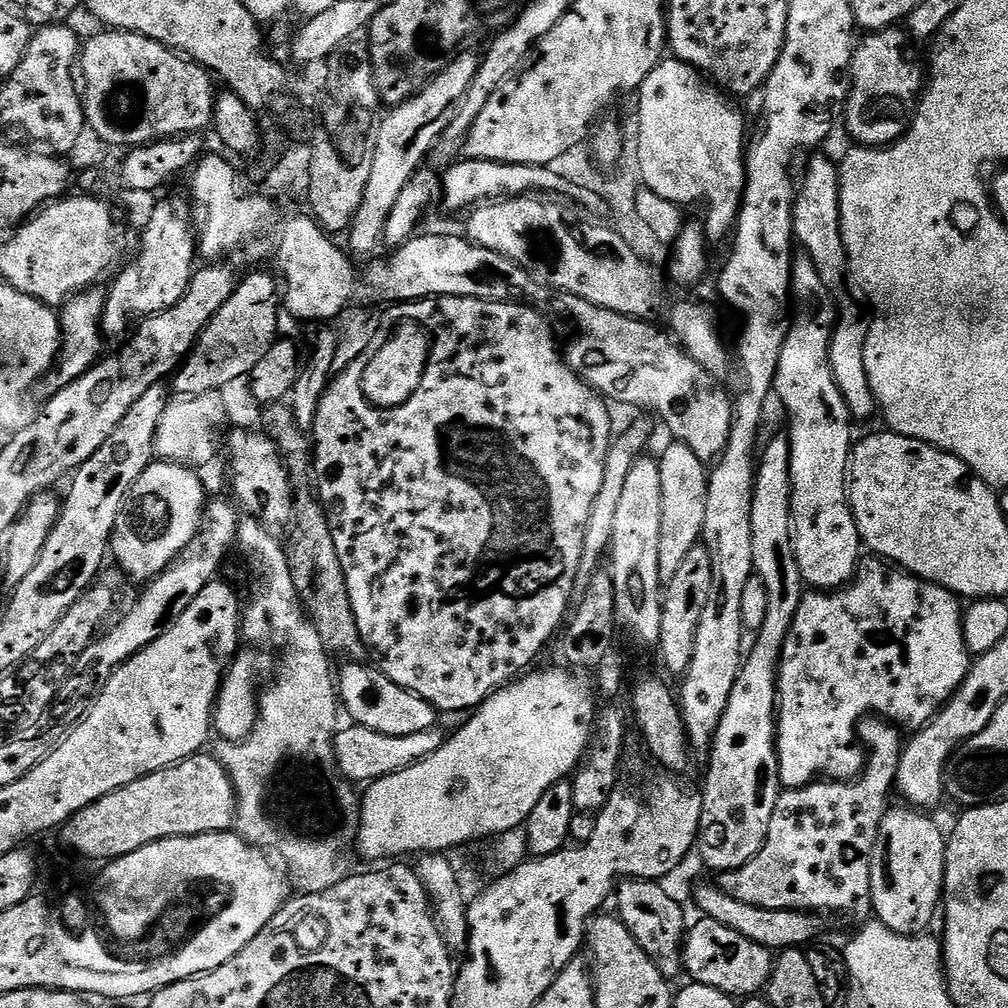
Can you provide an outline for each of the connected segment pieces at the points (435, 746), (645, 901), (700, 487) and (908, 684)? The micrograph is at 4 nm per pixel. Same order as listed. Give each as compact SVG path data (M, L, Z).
M359 726L351 727L341 727L338 732L338 763L341 773L349 781L371 782L380 780L383 776L406 770L410 766L422 762L426 757L433 756L444 745L446 739L445 733L440 733L439 727L421 730L419 734L406 734L405 736L378 734L378 730Z
M624 878L619 881L614 893L614 904L620 907L618 918L634 934L638 946L658 966L658 970L669 982L684 972L684 937L686 923L680 904L664 889L663 883L654 880L633 880Z
M672 442L669 445L669 448L661 456L658 456L660 473L662 474L662 539L658 545L658 566L660 567L661 581L664 582L674 578L674 574L680 563L686 558L687 552L694 550L694 546L701 543L706 522L706 494L708 493L710 475L705 461L700 460L698 454L694 454L694 450L690 450L690 446L686 446L683 442Z
M880 558L861 559L855 576L842 588L835 590L805 591L798 606L798 614L792 623L790 634L780 650L780 666L776 677L776 694L778 697L778 715L776 718L776 753L780 763L780 782L785 789L805 788L817 778L826 780L857 779L863 773L866 752L858 743L858 729L861 719L875 714L901 729L919 730L934 719L936 713L947 704L948 699L960 689L966 674L972 668L973 657L964 641L964 612L961 597L954 595L949 588L932 584L929 580L920 580L903 570L894 570L891 563Z

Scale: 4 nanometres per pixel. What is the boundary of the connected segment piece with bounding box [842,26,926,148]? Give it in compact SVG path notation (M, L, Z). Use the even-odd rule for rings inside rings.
M899 27L884 28L881 32L868 32L865 37L861 44L859 41L855 45L852 53L850 91L848 102L844 105L842 124L843 127L848 127L848 132L856 139L853 141L857 145L866 148L882 148L900 139L908 128L904 124L902 126L894 122L882 124L882 120L874 120L874 94L892 94L900 98L912 96L919 101L926 80L923 75L920 77L919 70L912 65L912 60L904 49L905 33ZM870 98L872 98L872 124L870 124L870 110L868 110Z

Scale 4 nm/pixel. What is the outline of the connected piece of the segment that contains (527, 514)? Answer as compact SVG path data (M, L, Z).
M428 296L424 300L396 302L385 307L388 309L380 320L378 318L380 326L392 328L404 321L415 322L431 337L431 352L421 384L409 400L397 408L376 408L364 396L361 373L355 372L352 366L345 367L337 371L328 383L328 389L318 402L314 426L310 429L314 445L314 488L320 505L328 515L334 546L338 546L338 558L342 558L350 606L354 606L354 618L365 649L371 655L373 652L380 656L374 660L375 667L384 672L390 682L418 694L441 713L467 713L479 708L485 698L493 696L499 688L531 669L532 659L547 646L548 639L559 628L561 631L576 592L586 521L590 518L598 490L602 490L606 458L614 439L612 416L604 405L607 404L605 397L595 392L568 365L562 348L556 345L553 321L539 307L524 302L508 303L512 302L479 300L476 296Z

